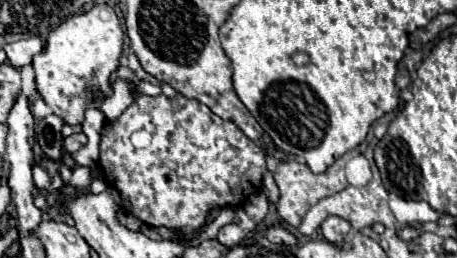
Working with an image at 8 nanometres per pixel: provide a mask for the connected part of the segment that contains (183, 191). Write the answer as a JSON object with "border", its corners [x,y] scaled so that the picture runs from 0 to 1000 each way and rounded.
{"border":[[[304,364],[295,395],[265,442],[260,465],[230,481],[221,512],[221,612],[217,643],[234,705],[260,736],[269,806],[300,837],[326,876],[400,884],[409,899],[431,891],[462,806],[488,806],[497,791],[527,791],[549,744],[567,736],[567,698],[575,713],[580,597],[549,550],[505,465],[488,465],[466,442],[449,403],[431,388],[409,388],[387,372],[370,388],[365,372],[317,372]]]}

